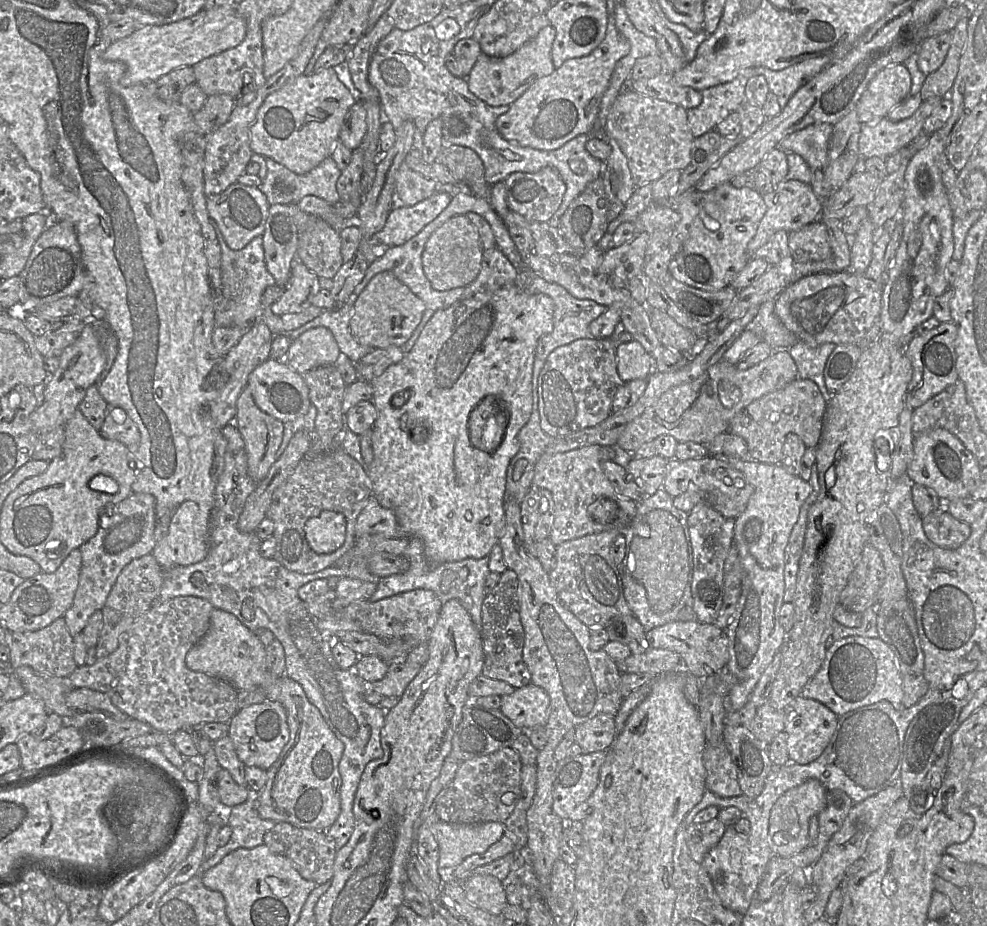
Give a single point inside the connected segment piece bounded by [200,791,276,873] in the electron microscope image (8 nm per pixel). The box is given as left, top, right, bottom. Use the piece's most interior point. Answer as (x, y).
(248, 829)

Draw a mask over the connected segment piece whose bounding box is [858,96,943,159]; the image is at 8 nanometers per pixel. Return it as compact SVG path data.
M937 96L923 101L912 116L898 122L884 117L874 124L862 124L858 140L859 157L886 159L907 147L923 132L926 118L942 98Z

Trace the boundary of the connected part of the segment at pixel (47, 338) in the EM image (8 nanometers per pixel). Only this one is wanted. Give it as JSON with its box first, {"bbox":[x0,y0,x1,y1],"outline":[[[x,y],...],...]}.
{"bbox":[36,323,87,357],"outline":[[[65,323],[58,330],[52,330],[43,336],[36,337],[36,347],[43,357],[60,356],[65,348],[81,336],[87,323]]]}

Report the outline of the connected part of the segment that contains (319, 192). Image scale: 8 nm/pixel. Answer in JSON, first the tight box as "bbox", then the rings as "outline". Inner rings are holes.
{"bbox":[260,157,341,204],"outline":[[[265,157],[267,164],[267,176],[260,188],[266,195],[268,202],[272,204],[283,203],[297,204],[303,197],[314,195],[324,199],[330,204],[337,203],[340,198],[336,189],[336,182],[341,174],[336,163],[331,157],[326,157],[318,166],[305,174],[297,174],[292,172],[286,166],[278,163],[270,157]]]}

